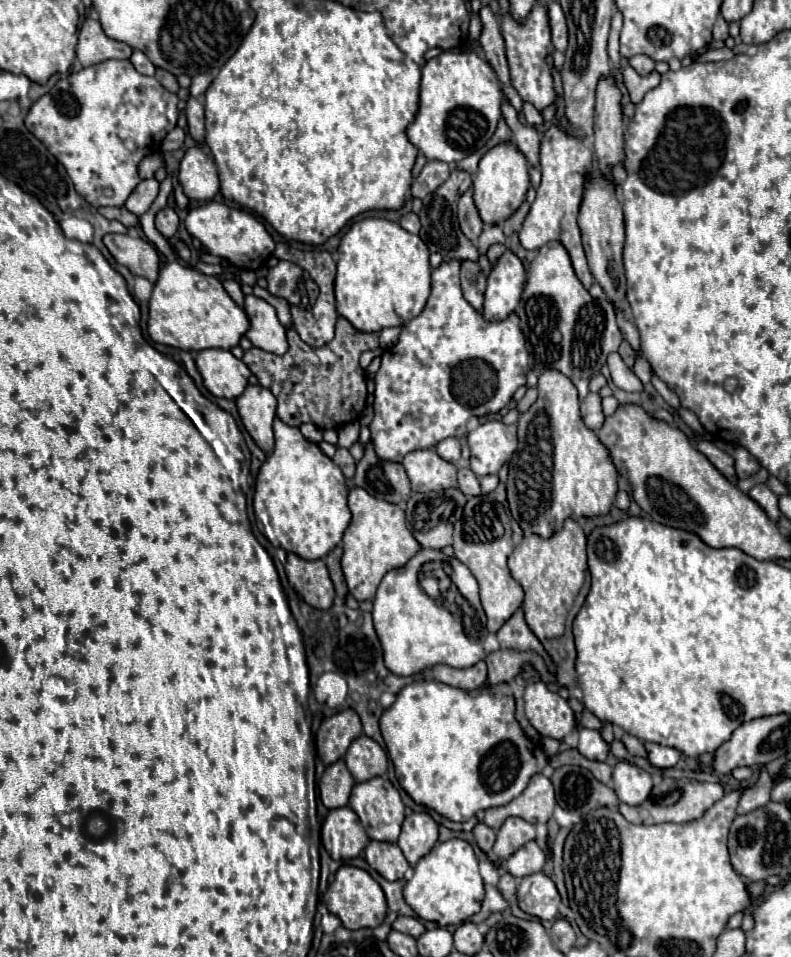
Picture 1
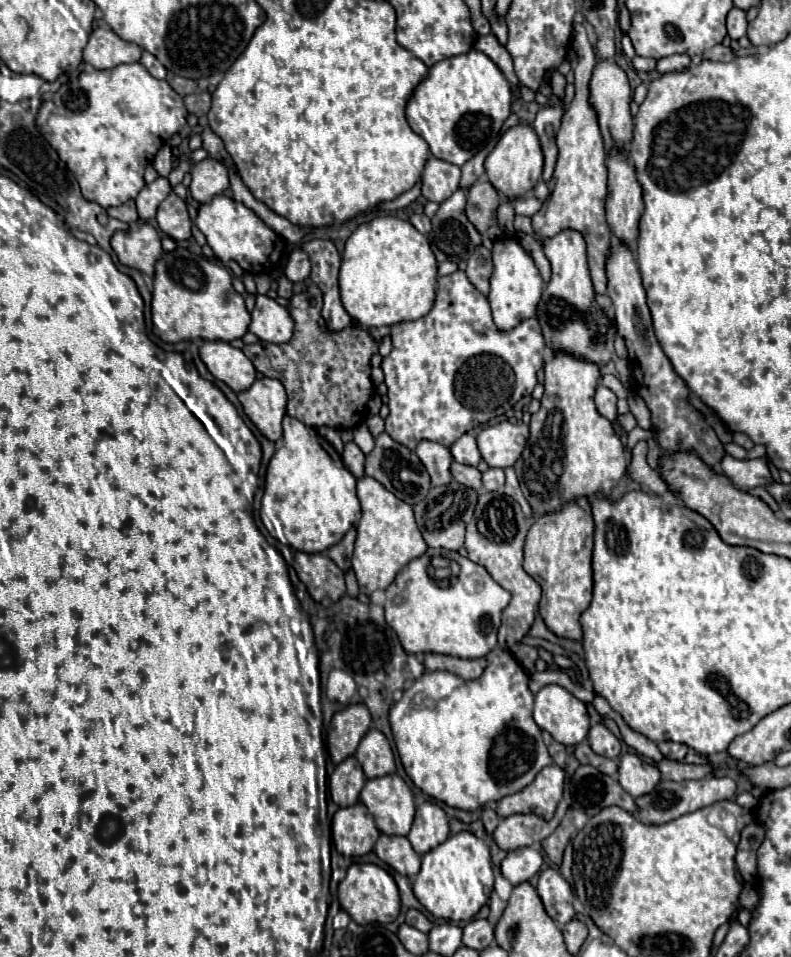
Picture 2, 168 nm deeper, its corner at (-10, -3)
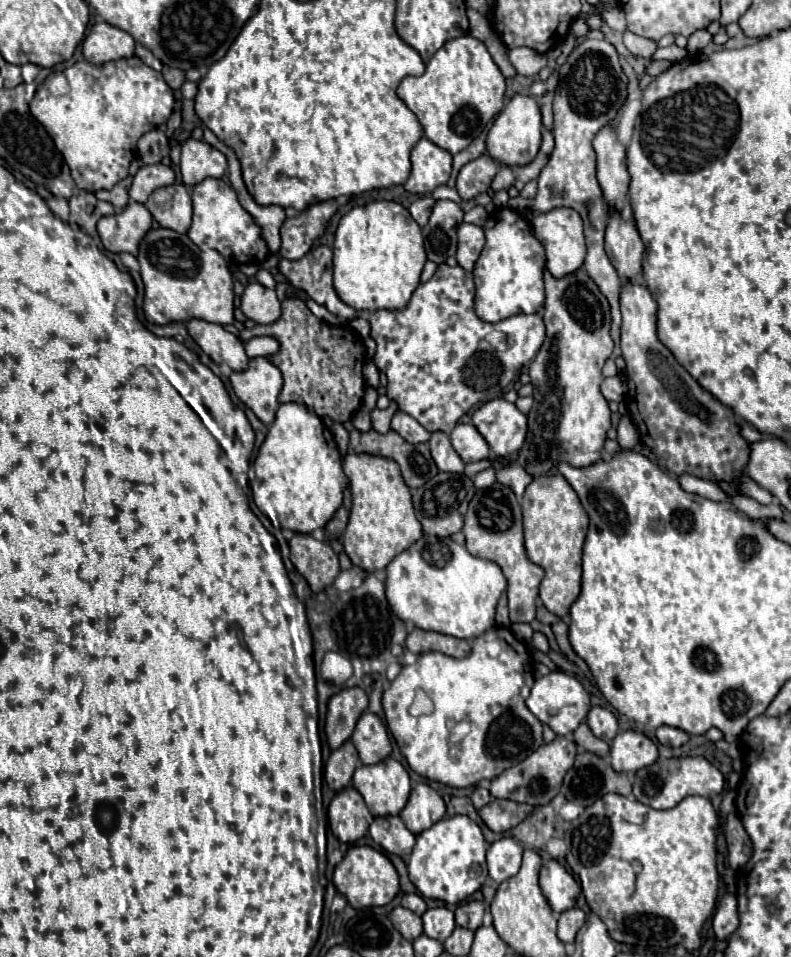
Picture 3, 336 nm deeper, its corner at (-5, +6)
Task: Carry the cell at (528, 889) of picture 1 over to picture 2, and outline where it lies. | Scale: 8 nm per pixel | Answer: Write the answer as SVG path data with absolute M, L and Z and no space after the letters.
M555 869L541 871L537 883L537 895L541 897L543 907L551 919L559 923L567 923L575 917L573 891L569 883Z

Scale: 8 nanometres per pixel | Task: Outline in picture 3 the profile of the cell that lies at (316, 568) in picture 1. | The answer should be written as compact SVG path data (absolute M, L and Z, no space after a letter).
M294 534L290 540L290 560L308 580L312 592L322 592L340 572L338 556L330 544L316 540L312 534Z

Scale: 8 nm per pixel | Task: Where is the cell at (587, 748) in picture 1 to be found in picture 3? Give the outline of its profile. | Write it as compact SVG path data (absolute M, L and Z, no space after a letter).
M592 706L588 716L586 716L586 724L590 726L590 730L606 740L606 742L612 742L612 738L618 734L618 720L616 716L608 710L608 708L602 708L602 706Z

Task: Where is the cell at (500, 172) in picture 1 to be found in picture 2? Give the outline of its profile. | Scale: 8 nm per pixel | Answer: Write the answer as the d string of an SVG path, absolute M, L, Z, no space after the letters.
M521 123L511 127L509 131L505 131L503 137L499 139L499 143L495 145L495 149L485 159L487 179L505 199L527 197L533 191L535 183L539 181L541 171L543 171L543 153L541 153L539 139L531 127L521 125Z

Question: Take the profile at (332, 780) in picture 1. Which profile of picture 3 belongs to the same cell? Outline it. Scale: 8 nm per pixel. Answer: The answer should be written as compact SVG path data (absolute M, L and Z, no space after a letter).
M346 740L338 750L334 750L326 762L324 778L332 790L342 790L352 782L352 774L358 768L358 752L350 740Z

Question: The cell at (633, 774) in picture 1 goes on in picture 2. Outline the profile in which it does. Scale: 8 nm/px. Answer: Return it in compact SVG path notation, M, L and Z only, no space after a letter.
M625 753L619 763L619 783L631 797L647 795L659 783L659 769L635 753Z

